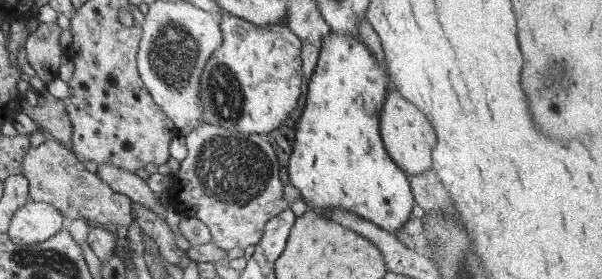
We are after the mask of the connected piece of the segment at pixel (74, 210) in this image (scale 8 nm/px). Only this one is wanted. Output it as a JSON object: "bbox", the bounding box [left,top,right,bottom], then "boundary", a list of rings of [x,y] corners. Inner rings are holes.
{"bbox":[22,137,135,231],"boundary":[[[48,137],[40,146],[29,148],[22,164],[22,174],[29,182],[30,200],[49,203],[61,212],[66,225],[77,218],[84,218],[89,224],[115,224],[117,228],[126,231],[135,229],[131,200],[123,193],[114,192],[104,181],[100,181],[97,173],[90,173],[85,169],[70,147]]]}

